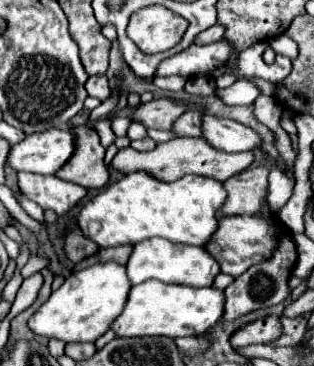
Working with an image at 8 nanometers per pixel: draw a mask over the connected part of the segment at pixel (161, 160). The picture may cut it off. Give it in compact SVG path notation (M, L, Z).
M174 138L174 140L164 142L164 144L158 144L150 152L138 152L130 146L124 150L118 150L118 154L112 158L112 166L122 174L148 172L150 176L154 176L156 180L162 180L162 182L174 182L186 174L206 176L206 178L214 178L214 180L224 182L230 176L246 170L252 164L252 160L254 160L252 152L228 154L228 152L222 152L222 150L208 146L202 138Z

